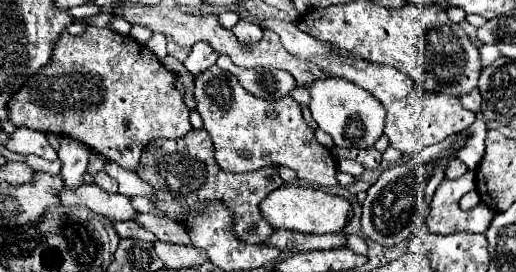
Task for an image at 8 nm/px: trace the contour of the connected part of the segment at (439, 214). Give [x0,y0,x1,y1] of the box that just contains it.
[426,172,493,234]

